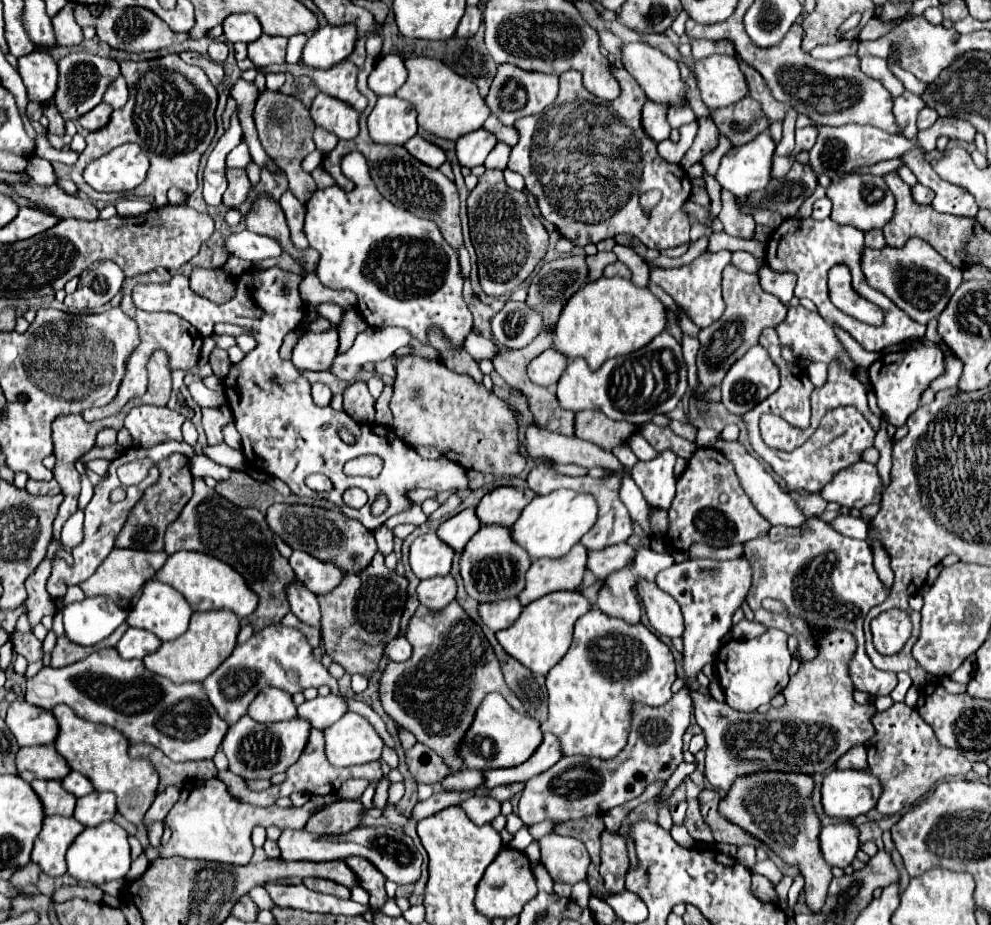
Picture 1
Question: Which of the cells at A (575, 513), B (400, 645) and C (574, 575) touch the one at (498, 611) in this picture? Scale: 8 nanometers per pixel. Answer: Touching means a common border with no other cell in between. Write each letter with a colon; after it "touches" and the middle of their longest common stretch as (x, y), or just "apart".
A: apart
B: apart
C: touches (519, 601)

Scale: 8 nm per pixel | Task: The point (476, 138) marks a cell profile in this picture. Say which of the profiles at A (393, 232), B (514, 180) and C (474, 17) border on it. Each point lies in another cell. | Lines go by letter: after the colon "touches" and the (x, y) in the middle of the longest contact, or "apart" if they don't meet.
A: apart
B: apart
C: apart

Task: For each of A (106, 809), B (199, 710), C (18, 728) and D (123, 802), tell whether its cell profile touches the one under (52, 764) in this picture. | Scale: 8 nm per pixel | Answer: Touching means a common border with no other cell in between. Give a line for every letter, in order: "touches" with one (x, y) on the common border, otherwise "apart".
A: apart
B: apart
C: touches (37, 745)
D: touches (62, 757)

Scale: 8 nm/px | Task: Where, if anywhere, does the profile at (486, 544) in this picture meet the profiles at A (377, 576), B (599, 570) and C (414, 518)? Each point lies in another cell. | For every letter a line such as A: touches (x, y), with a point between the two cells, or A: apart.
A: apart
B: apart
C: apart

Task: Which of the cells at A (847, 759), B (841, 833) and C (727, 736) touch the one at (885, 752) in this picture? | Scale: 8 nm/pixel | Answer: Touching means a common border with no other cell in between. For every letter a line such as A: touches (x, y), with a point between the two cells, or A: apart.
A: touches (867, 757)
B: apart
C: touches (874, 728)

